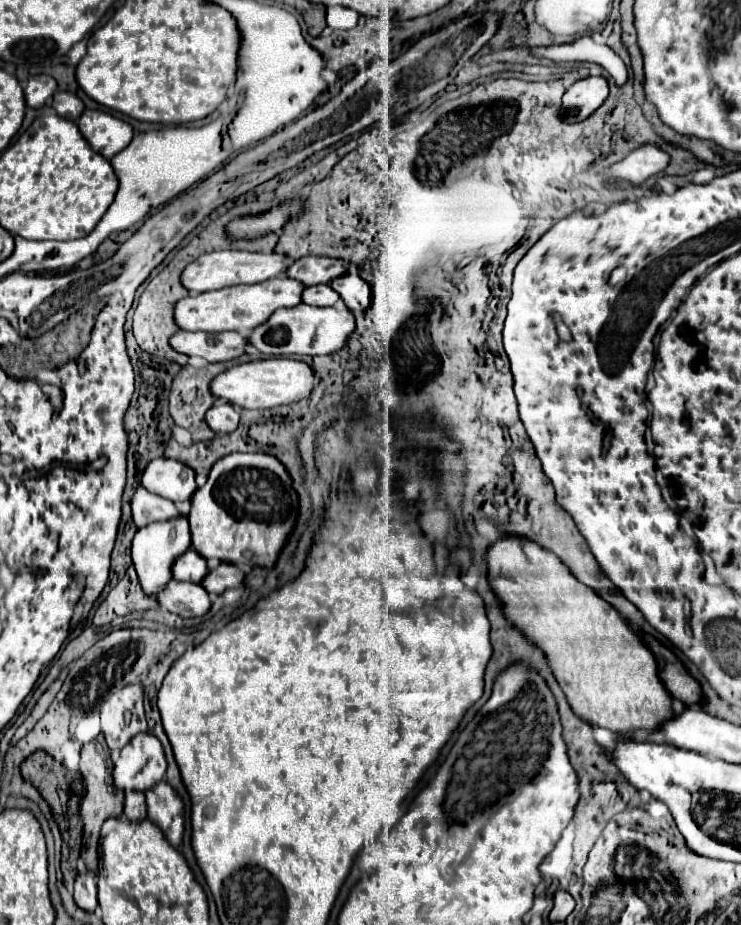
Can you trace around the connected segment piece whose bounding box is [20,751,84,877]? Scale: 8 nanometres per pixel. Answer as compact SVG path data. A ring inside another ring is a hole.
M36 751L32 753L22 765L22 777L26 781L30 781L40 795L48 801L52 815L60 827L62 833L62 873L64 877L76 877L76 863L80 857L80 845L82 845L82 823L78 817L78 803L84 795L84 787L82 787L82 777L80 773L70 773L66 767L62 767L60 763L56 763L50 755L46 755L44 751Z

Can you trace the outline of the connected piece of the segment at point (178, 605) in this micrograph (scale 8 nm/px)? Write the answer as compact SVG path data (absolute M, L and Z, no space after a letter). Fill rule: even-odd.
M172 581L158 595L158 603L180 617L202 617L210 611L212 601L208 591L196 583Z

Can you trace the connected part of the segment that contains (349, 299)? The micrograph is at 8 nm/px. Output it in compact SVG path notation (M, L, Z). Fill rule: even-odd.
M342 275L340 279L334 279L330 287L342 297L344 305L354 313L368 311L372 305L370 285L358 275Z

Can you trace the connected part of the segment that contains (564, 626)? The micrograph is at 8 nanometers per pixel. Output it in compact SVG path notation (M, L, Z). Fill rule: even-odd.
M512 535L492 543L486 549L484 559L490 587L502 603L506 621L510 621L516 631L520 631L526 639L532 639L532 643L542 649L552 675L564 691L572 711L576 711L580 719L592 721L598 727L606 727L616 735L626 735L632 729L656 731L656 727L660 727L660 719L672 715L672 695L658 679L652 651L648 651L640 637L628 629L618 611L598 597L590 587L576 581L576 577L552 551L526 537L522 539Z

